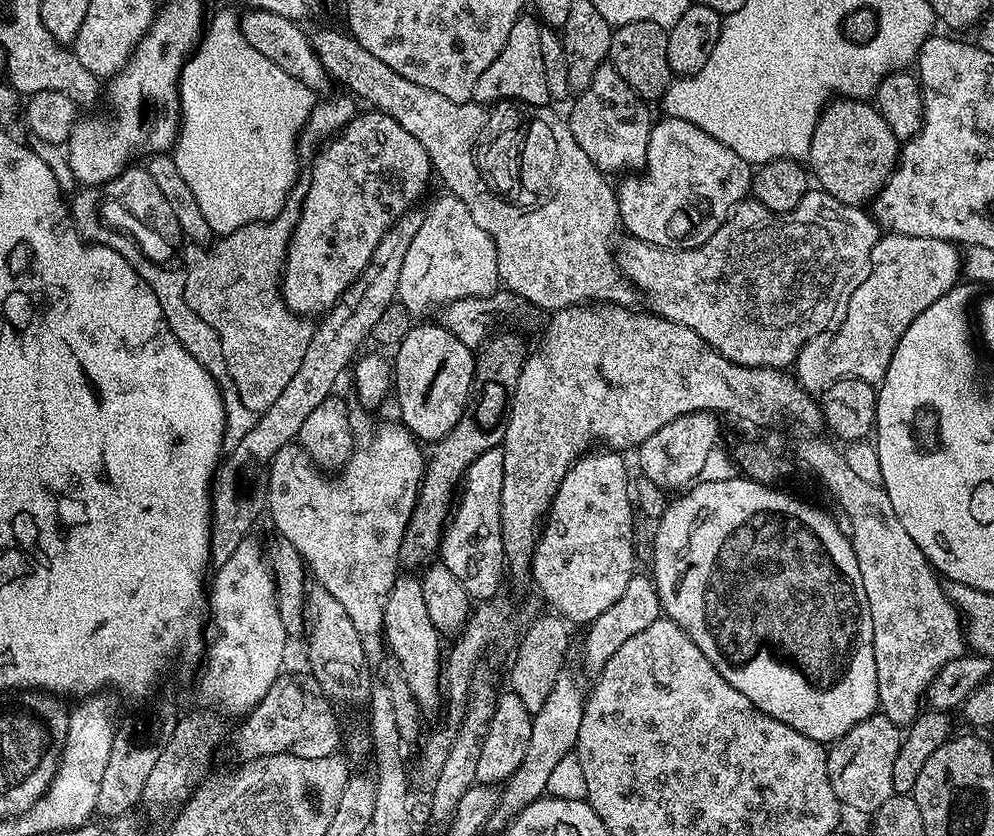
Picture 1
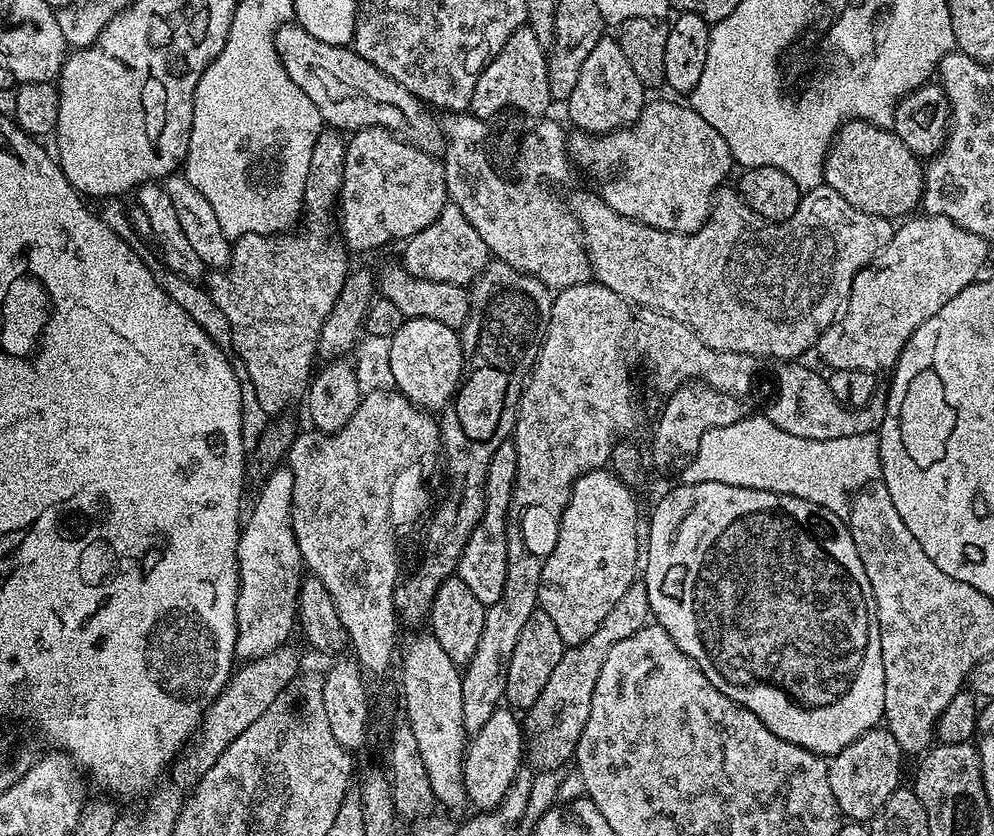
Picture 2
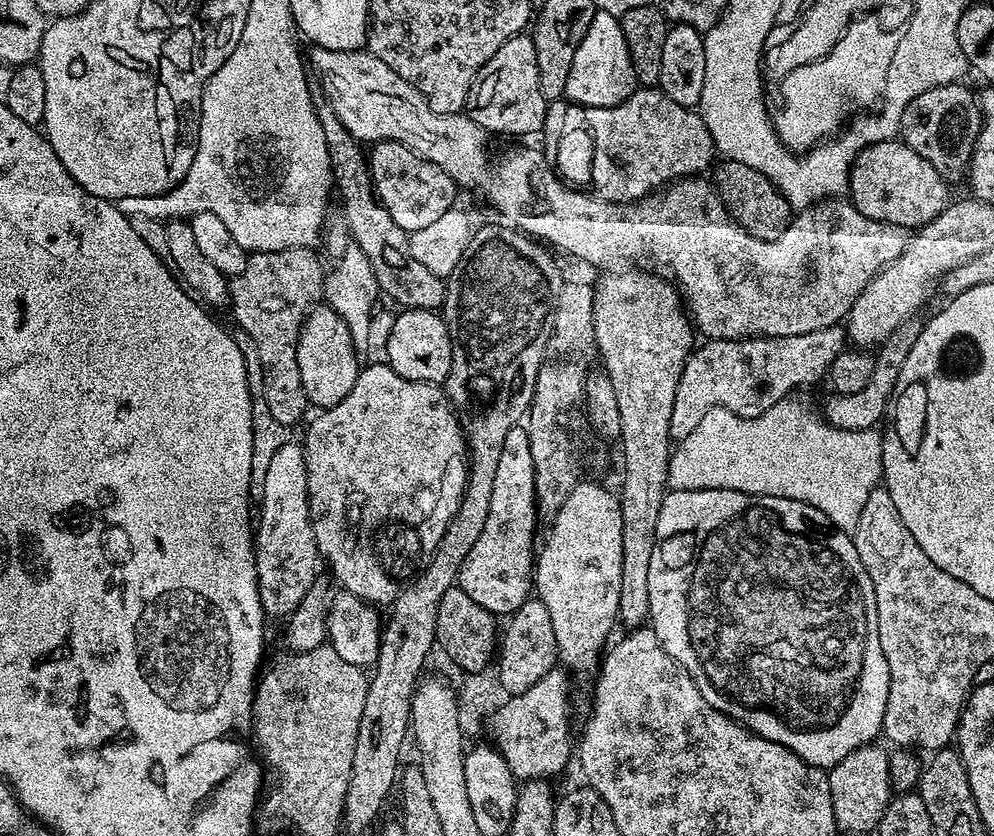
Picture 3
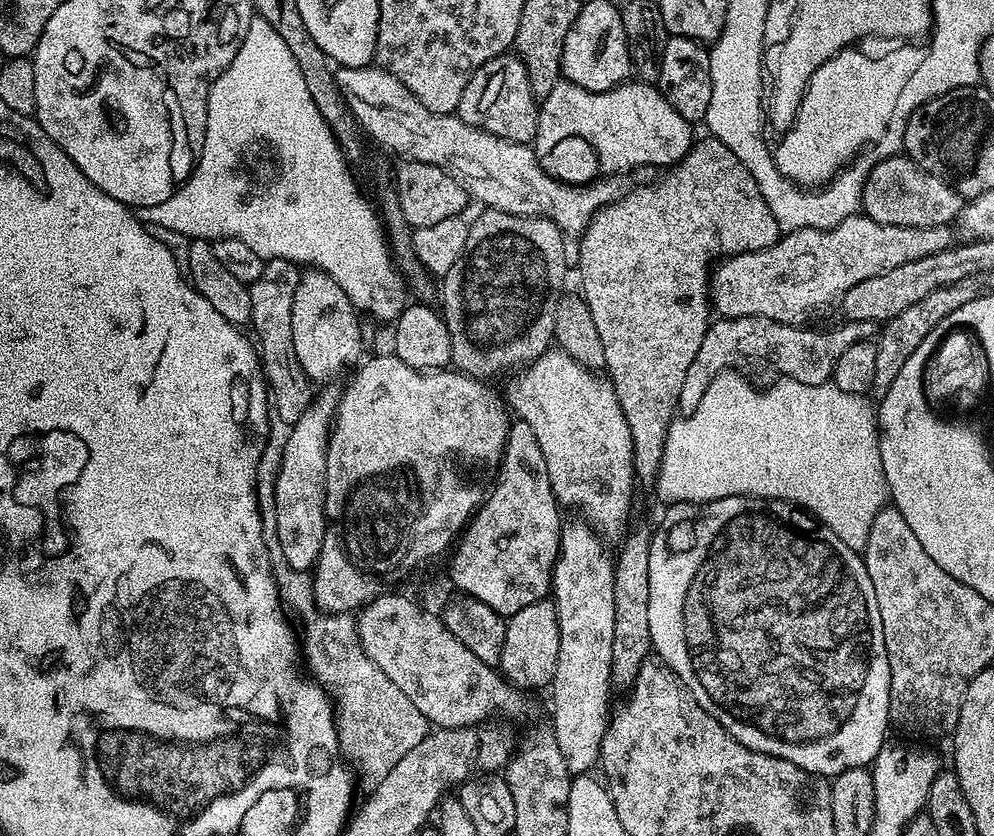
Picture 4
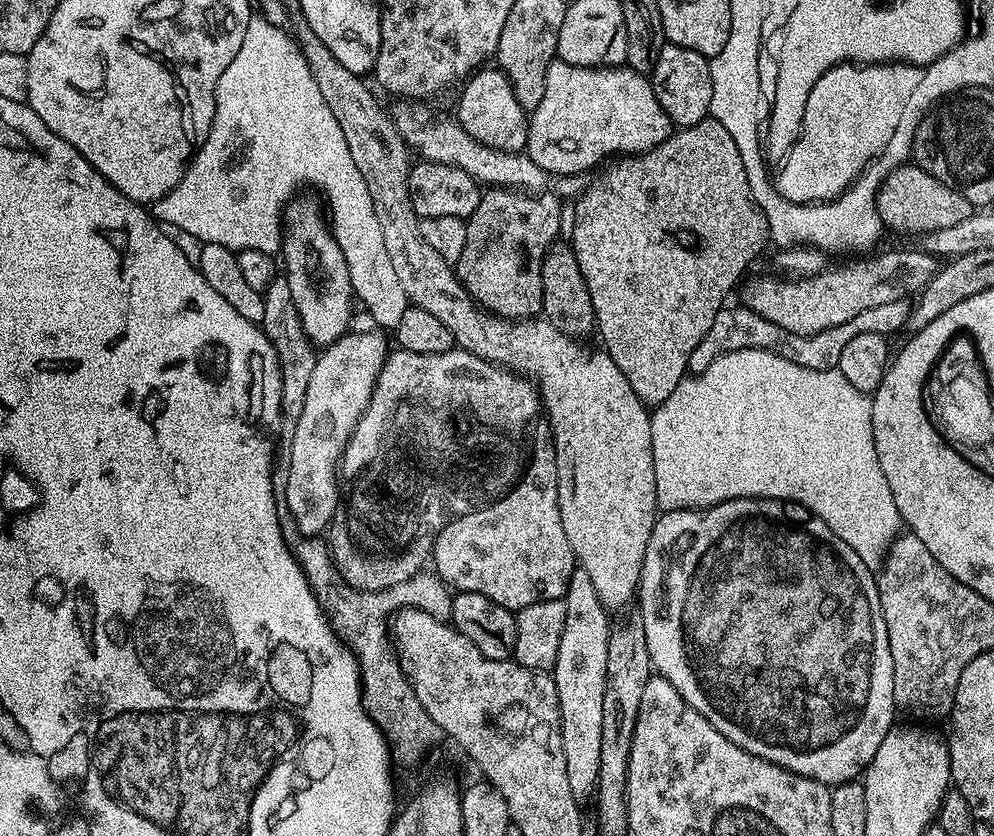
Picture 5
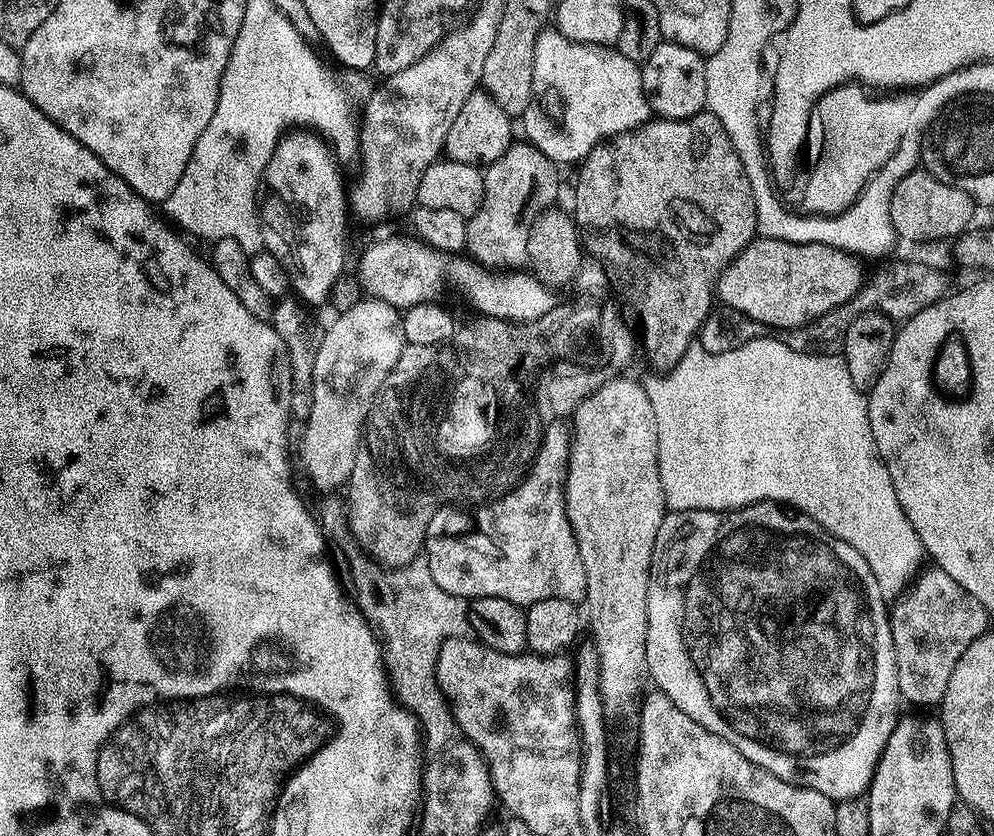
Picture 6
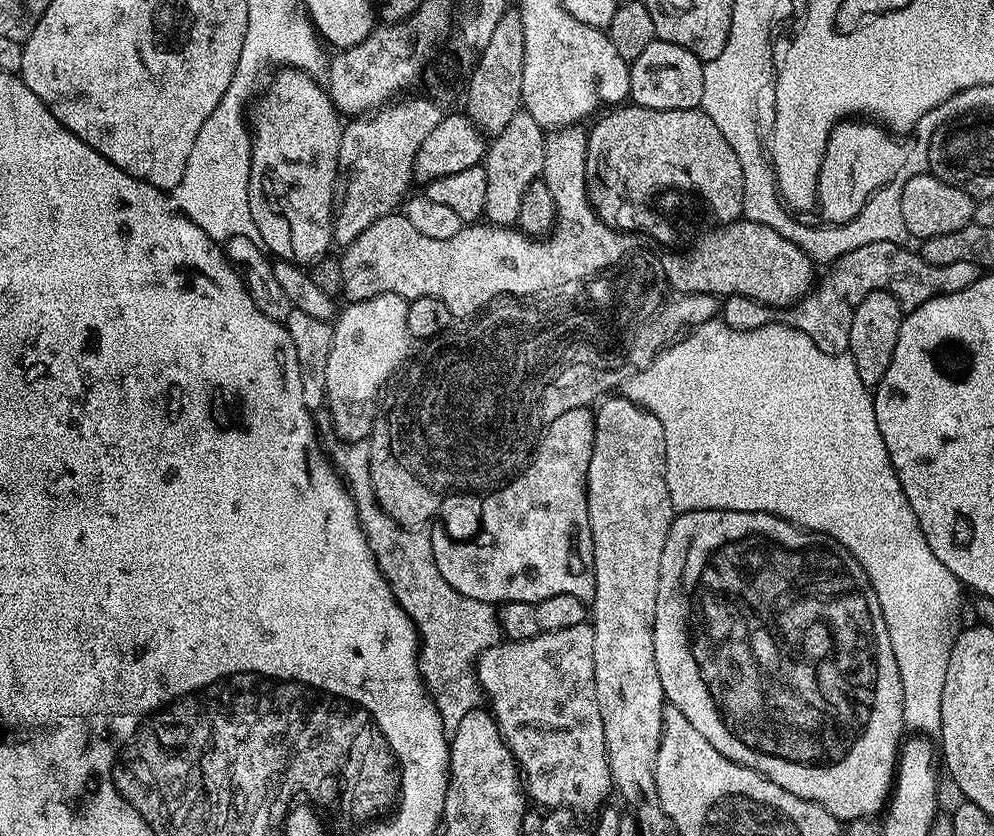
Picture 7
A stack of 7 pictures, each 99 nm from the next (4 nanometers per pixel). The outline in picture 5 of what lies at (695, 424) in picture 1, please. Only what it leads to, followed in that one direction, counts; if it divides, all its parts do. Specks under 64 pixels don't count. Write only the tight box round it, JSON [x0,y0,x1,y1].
[688,300,909,374]

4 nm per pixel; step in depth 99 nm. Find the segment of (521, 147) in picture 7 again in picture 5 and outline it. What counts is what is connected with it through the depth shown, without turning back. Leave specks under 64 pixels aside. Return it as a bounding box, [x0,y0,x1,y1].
[454,187,560,320]

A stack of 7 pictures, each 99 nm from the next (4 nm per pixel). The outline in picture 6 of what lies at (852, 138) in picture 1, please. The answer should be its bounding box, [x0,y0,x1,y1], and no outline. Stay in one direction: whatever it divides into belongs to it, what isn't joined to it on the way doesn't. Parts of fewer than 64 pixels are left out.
[890,170,978,241]

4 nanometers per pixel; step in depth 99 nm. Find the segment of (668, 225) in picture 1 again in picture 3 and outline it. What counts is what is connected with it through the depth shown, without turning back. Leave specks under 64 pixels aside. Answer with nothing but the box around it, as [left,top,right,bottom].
[542,86,718,204]

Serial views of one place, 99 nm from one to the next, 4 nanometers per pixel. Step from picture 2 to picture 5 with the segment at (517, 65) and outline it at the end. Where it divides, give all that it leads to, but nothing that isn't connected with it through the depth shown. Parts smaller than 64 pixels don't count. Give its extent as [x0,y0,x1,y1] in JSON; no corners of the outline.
[454,66,530,154]

